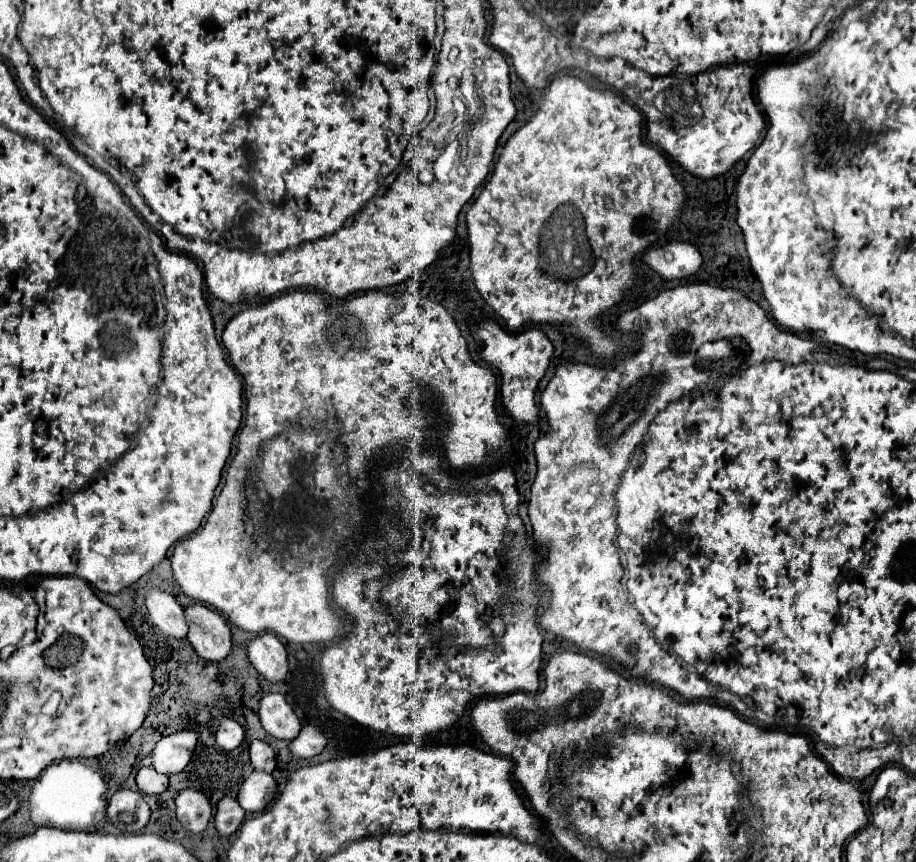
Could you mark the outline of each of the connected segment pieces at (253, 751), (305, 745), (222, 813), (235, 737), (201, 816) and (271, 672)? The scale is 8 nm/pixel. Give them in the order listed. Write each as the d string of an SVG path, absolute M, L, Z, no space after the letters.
M253 740L251 742L251 746L249 746L249 758L251 758L251 766L255 770L273 772L273 768L275 768L275 752L263 740Z
M305 726L299 736L289 744L289 750L295 758L313 758L317 754L321 754L321 750L325 748L327 738L323 736L323 732L315 726Z
M221 798L215 812L215 830L221 836L231 836L243 822L245 810L233 798Z
M223 718L219 722L219 728L217 728L217 734L215 734L215 740L217 744L223 748L223 750L235 750L241 742L243 742L243 728L239 722L231 720L231 718Z
M185 788L179 792L179 796L175 798L175 806L177 806L177 820L189 830L189 832L203 832L213 816L209 800L205 798L203 792L193 790L193 788Z
M263 632L247 644L247 658L269 682L281 682L287 676L287 650L271 632Z

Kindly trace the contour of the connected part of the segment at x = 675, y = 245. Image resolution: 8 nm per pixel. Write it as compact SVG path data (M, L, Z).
M669 242L649 250L643 256L643 262L663 280L681 280L693 276L701 268L703 256L699 248L689 242Z

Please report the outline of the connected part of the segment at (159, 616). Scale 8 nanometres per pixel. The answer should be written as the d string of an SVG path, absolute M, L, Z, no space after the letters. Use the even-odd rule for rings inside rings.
M153 588L145 596L145 606L149 612L149 618L153 624L173 638L185 638L187 636L187 624L183 616L183 608L177 604L175 596L167 594L165 590Z

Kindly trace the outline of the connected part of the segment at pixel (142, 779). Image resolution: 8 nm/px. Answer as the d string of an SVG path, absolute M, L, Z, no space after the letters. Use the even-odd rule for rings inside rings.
M141 768L137 772L137 786L143 794L161 794L169 786L169 778L165 774L155 772L153 768Z

